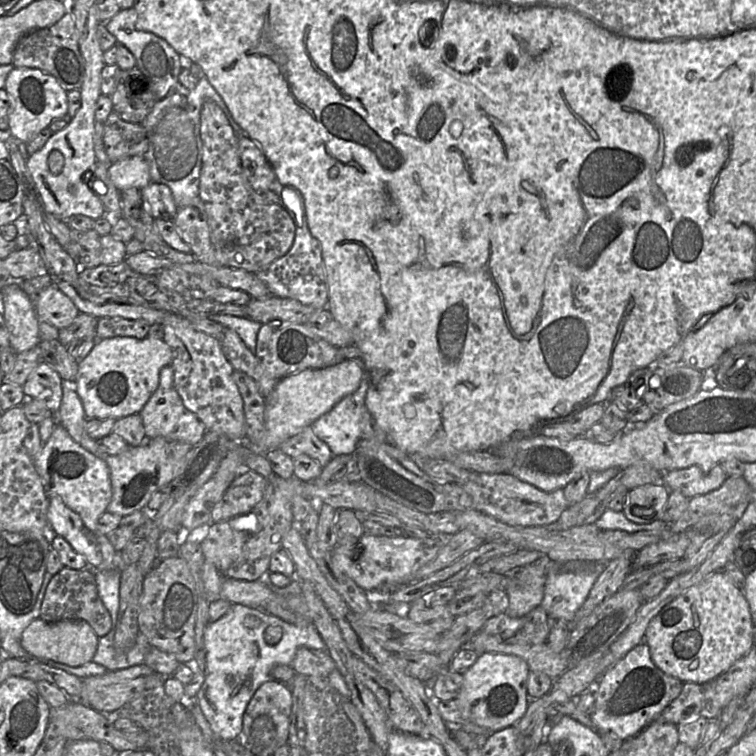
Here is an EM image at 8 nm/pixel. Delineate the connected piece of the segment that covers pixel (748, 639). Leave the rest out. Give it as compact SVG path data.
M720 570L665 605L648 623L642 640L661 671L683 683L705 683L728 670L754 646L754 622L744 594Z

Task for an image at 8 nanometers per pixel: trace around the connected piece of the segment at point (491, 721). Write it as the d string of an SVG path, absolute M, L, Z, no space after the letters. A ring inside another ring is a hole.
M491 652L479 654L476 662L462 674L463 685L456 698L465 718L490 733L515 726L529 704L529 671L526 661L515 655Z

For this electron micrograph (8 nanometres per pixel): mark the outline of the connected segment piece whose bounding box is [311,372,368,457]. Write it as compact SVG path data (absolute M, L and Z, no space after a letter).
M364 372L359 388L311 425L313 432L330 447L333 457L355 453L363 436L362 416L367 410L367 390L368 377Z

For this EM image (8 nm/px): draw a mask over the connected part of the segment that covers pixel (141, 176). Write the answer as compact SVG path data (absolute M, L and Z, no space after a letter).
M131 156L112 163L108 173L120 192L128 188L141 190L151 182L149 165L143 156Z

